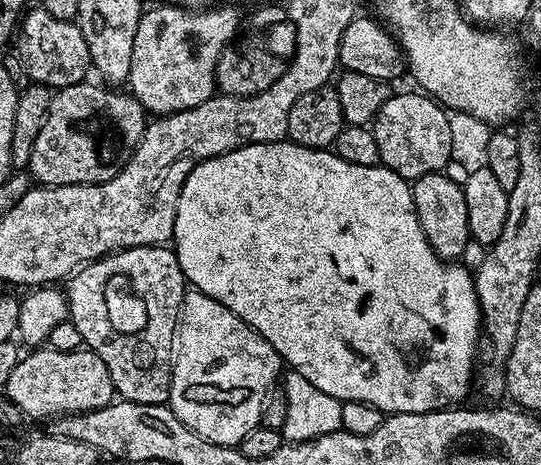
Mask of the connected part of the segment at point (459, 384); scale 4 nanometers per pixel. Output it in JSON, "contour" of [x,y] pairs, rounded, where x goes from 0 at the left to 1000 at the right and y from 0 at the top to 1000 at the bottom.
{"contour":[[[525,301],[519,305],[470,305],[458,314],[447,314],[436,323],[425,323],[414,331],[394,335],[386,344],[368,348],[357,361],[357,370],[349,370],[349,378],[342,387],[342,396],[335,404],[335,422],[327,430],[327,473],[323,475],[323,510],[320,514],[320,535],[327,559],[338,578],[338,596],[359,622],[379,628],[379,637],[386,637],[394,645],[401,645],[409,654],[416,654],[416,662],[423,662],[423,671],[431,671],[438,680],[445,680],[458,692],[471,712],[490,731],[497,731],[497,740],[505,740],[505,748],[514,757],[518,772],[525,781],[538,785],[536,794],[547,804],[564,809],[564,817],[571,817],[571,826],[579,826],[586,834],[593,834],[593,843],[601,843],[608,852],[625,856],[628,865],[673,865],[684,873],[695,873],[706,882],[710,892],[725,890],[784,890],[795,882],[817,882],[832,856],[856,856],[863,847],[863,837],[871,830],[871,811],[880,811],[882,778],[878,787],[878,759],[889,753],[889,677],[885,671],[885,647],[882,645],[882,628],[878,626],[878,602],[869,578],[848,572],[847,561],[821,559],[810,555],[800,542],[797,527],[786,516],[786,499],[778,499],[778,482],[771,473],[771,456],[763,439],[763,422],[754,385],[734,378],[734,370],[726,370],[712,355],[699,357],[669,357],[667,353],[645,353],[645,344],[630,344],[610,320],[584,318],[579,314],[553,314],[547,305]]]}

